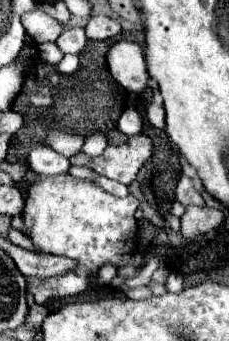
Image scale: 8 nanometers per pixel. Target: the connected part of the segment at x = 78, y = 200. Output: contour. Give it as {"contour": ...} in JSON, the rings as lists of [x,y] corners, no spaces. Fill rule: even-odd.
{"contour":[[[71,174],[41,176],[29,186],[25,212],[23,212],[23,234],[27,234],[37,248],[49,254],[61,254],[79,262],[79,266],[65,274],[49,280],[33,278],[29,282],[29,292],[35,296],[37,304],[45,304],[51,298],[77,296],[91,286],[91,274],[97,272],[103,264],[119,264],[123,254],[135,252],[135,232],[137,220],[135,212],[139,200],[135,196],[117,198],[105,192],[101,186],[73,178]]]}

